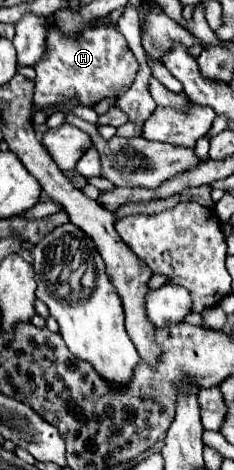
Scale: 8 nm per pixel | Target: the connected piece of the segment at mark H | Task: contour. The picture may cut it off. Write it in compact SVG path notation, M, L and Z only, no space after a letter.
M50 25L46 43L48 43L46 55L40 59L40 63L34 65L36 107L66 103L74 97L80 99L82 105L92 107L104 97L124 93L138 71L138 61L118 29L88 27L78 37L62 37L62 33L54 25Z

